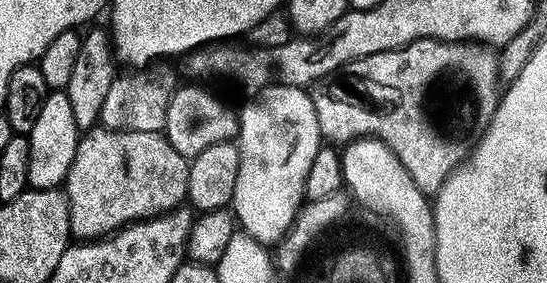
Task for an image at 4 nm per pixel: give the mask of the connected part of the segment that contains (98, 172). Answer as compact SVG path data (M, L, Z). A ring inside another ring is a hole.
M102 126L84 131L79 137L77 154L73 158L73 166L69 166L65 181L72 237L79 242L98 240L136 220L164 216L180 207L187 200L190 169L189 161L173 150L163 132L126 132Z

